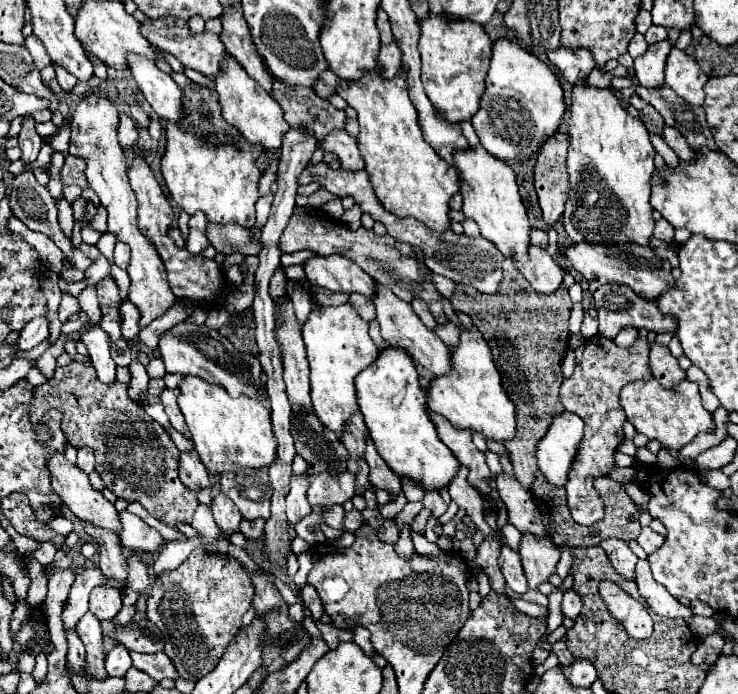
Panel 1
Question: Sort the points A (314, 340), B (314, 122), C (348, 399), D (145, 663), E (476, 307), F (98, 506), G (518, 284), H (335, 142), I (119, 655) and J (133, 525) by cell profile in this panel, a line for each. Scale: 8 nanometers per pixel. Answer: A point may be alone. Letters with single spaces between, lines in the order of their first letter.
A C
B
D
E G
F
H
I
J

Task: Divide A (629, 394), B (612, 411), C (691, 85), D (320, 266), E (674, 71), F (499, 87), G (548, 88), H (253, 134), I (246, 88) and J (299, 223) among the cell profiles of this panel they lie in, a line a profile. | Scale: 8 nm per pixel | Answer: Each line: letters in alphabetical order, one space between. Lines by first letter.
A
B
C E
D
F G
H I
J

